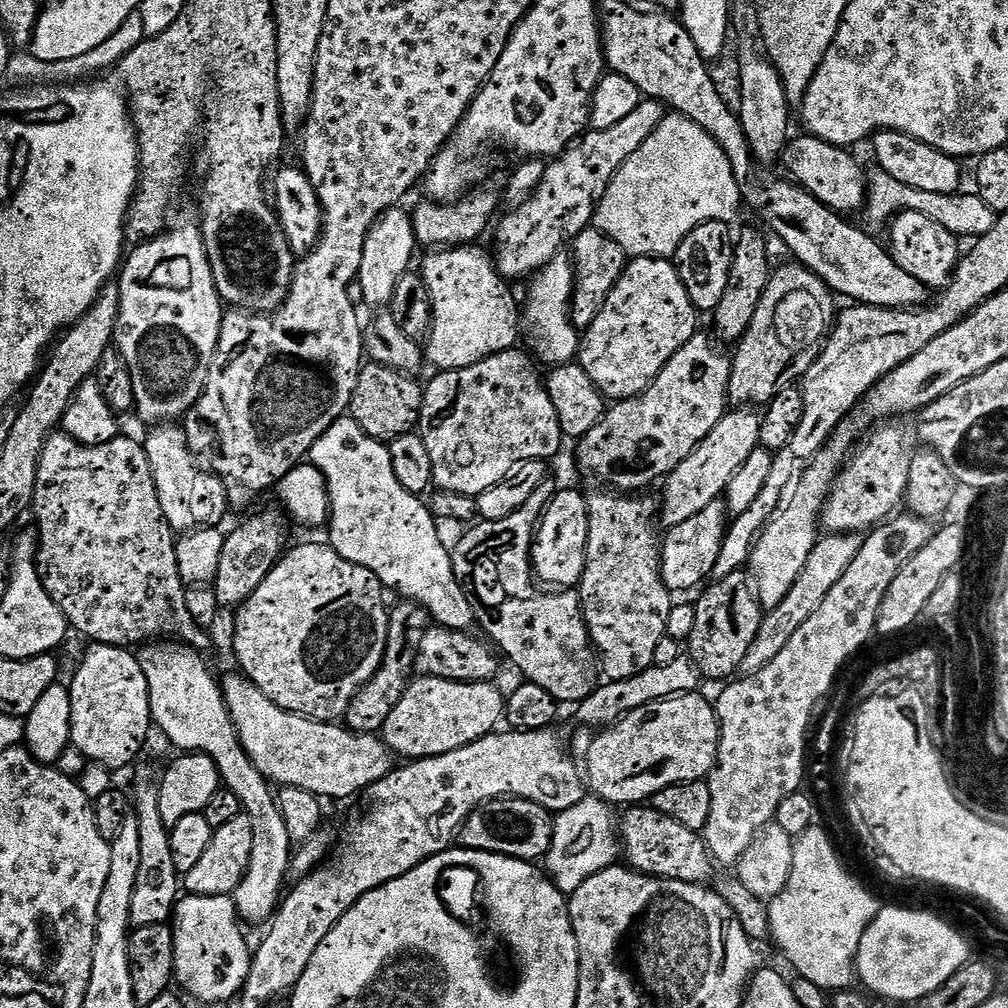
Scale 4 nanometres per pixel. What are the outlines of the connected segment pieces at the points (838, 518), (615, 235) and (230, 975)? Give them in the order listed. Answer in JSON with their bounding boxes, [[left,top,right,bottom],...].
[[822,422,918,534],[594,114,738,258],[172,895,252,1004]]

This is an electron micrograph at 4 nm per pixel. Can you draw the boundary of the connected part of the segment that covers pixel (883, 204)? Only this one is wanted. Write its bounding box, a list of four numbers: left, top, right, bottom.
[866,170,998,238]

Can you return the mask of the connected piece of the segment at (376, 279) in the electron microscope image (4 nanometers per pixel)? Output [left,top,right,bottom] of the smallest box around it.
[358,206,418,310]

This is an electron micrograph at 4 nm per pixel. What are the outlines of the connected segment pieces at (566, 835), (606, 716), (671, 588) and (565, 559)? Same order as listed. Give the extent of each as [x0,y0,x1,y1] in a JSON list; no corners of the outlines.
[[546,798,618,894],[578,654,702,730],[660,499,726,594],[532,488,588,590]]

